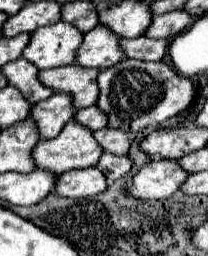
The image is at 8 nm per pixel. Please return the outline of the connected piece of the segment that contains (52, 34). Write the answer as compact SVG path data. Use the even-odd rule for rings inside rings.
M67 21L41 27L31 33L31 41L23 51L23 57L39 69L73 65L77 49L83 43L83 33Z

